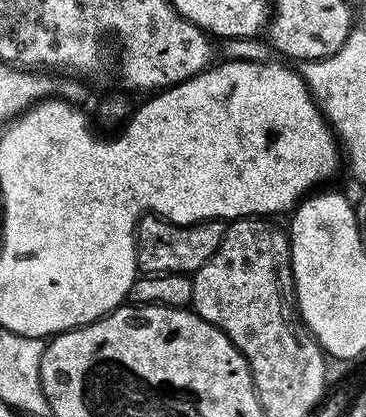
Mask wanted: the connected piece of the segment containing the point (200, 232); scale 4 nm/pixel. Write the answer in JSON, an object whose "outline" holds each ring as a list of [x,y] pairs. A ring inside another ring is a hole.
{"outline":[[[145,213],[136,224],[136,268],[141,274],[183,273],[191,275],[210,263],[214,251],[222,247],[224,230],[223,220],[199,221],[193,225],[179,225],[165,221],[154,213]]]}

